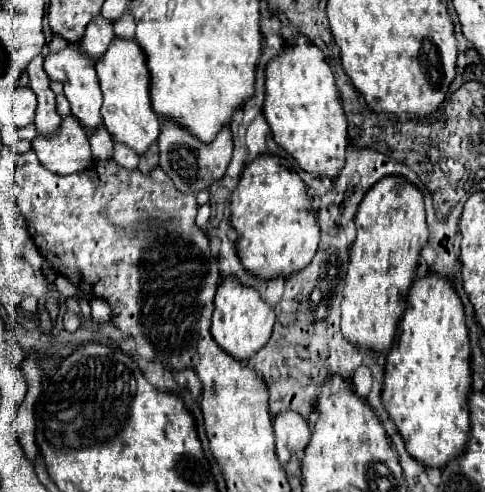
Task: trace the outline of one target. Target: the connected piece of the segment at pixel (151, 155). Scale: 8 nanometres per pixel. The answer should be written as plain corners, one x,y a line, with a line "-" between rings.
153,144
153,146
149,146
149,150
145,154
141,154
141,158
139,158
139,170
141,172
149,172
157,164
159,164
159,146

